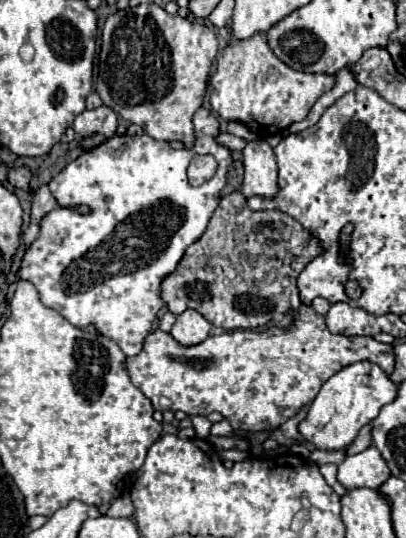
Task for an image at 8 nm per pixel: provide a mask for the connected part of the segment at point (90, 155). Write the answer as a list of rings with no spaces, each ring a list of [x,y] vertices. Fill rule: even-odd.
[[[200,108],[200,110],[196,112],[196,146],[194,146],[192,150],[174,150],[174,148],[170,148],[168,142],[158,142],[158,140],[150,138],[148,134],[144,134],[144,136],[128,136],[128,134],[124,134],[124,136],[112,136],[112,138],[108,138],[104,144],[100,144],[100,146],[96,146],[96,148],[92,148],[92,150],[80,154],[80,156],[78,156],[74,162],[70,162],[62,172],[58,172],[58,174],[50,180],[50,184],[48,184],[52,196],[56,198],[56,202],[58,202],[60,206],[54,208],[54,210],[50,210],[50,212],[40,220],[40,234],[38,234],[38,238],[30,244],[30,248],[28,248],[26,254],[24,254],[22,268],[20,268],[20,278],[32,282],[34,288],[38,290],[38,294],[40,294],[42,304],[46,304],[48,308],[60,312],[70,324],[74,324],[74,326],[78,326],[78,328],[88,326],[88,324],[94,324],[104,336],[112,338],[112,340],[122,348],[122,352],[124,352],[126,356],[138,354],[138,352],[142,350],[142,342],[144,342],[146,334],[152,330],[152,320],[156,318],[158,310],[164,308],[164,302],[162,302],[162,298],[160,298],[160,284],[162,284],[162,280],[164,280],[166,276],[170,276],[170,274],[176,270],[176,266],[178,266],[178,262],[182,260],[186,248],[188,248],[190,244],[194,244],[194,242],[204,234],[204,230],[206,230],[206,226],[208,226],[208,220],[210,220],[212,212],[216,210],[216,206],[218,206],[218,202],[220,202],[220,190],[226,186],[226,172],[228,172],[228,166],[232,164],[232,152],[230,152],[226,146],[218,144],[218,140],[216,140],[218,134],[220,134],[220,122],[218,122],[218,118],[216,118],[210,110]],[[198,152],[208,152],[208,154],[216,156],[216,158],[218,158],[218,170],[216,170],[214,178],[206,180],[202,186],[190,186],[190,184],[188,184],[188,178],[186,178],[186,168],[188,168],[192,156],[198,154]],[[74,206],[88,206],[92,212],[90,212],[90,214],[78,214],[78,212],[72,210]]]

